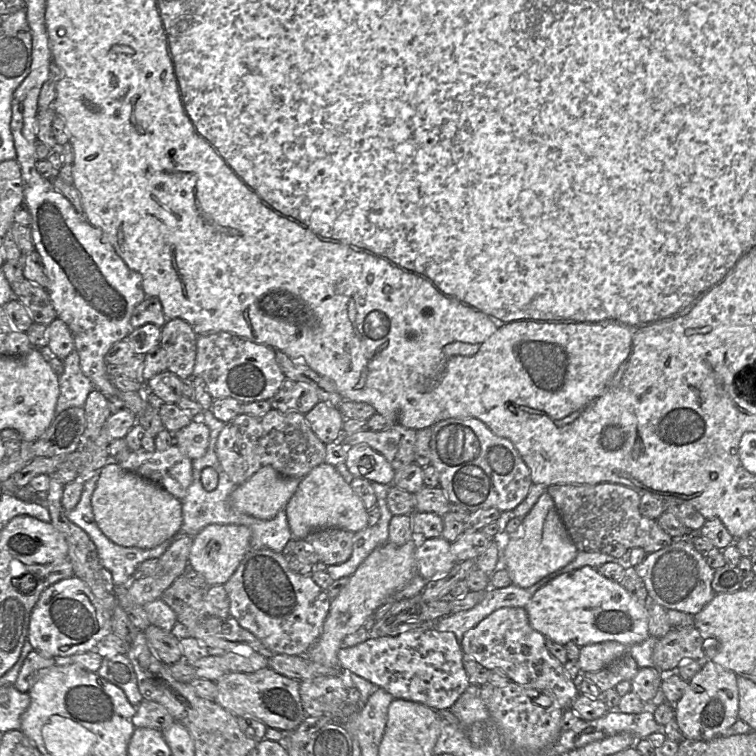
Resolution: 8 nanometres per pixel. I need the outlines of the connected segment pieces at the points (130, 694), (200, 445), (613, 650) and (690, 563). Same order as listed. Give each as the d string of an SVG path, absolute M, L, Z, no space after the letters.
M100 644L93 651L102 656L102 664L96 672L98 676L119 687L128 701L137 707L143 701L143 697L138 689L136 674L128 657Z
M193 419L187 426L174 433L174 442L191 460L202 457L209 445L210 430L200 419Z
M605 641L581 647L577 660L581 673L601 670L627 653L628 647L616 641Z
M673 538L669 546L648 553L634 568L644 582L648 601L656 602L666 610L678 610L694 616L715 595L711 585L714 570L687 538Z

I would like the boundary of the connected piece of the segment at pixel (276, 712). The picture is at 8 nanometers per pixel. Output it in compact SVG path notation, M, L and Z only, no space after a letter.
M270 668L253 673L226 673L215 683L217 686L217 696L214 701L238 718L252 717L260 720L267 727L287 734L293 732L307 717L300 698L300 682L285 677Z

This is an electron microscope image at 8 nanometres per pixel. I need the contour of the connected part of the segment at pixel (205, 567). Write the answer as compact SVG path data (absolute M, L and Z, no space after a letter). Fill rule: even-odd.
M210 524L193 537L189 565L205 578L209 586L224 585L234 574L247 552L251 550L250 538L251 530L247 526Z

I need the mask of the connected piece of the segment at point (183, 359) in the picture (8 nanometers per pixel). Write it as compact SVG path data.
M179 318L167 319L161 328L160 347L166 353L167 370L180 379L193 375L197 337L191 326Z

